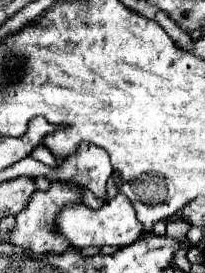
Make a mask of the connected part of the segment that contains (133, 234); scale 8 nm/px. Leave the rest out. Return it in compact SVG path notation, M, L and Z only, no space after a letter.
M118 194L116 198L108 198L104 202L102 208L92 210L86 208L84 204L70 204L64 206L56 220L54 220L54 228L60 236L64 236L68 240L70 246L76 248L88 248L88 246L128 246L134 240L138 240L138 236L142 234L142 224L136 218L136 212L130 204L130 200L122 194Z

